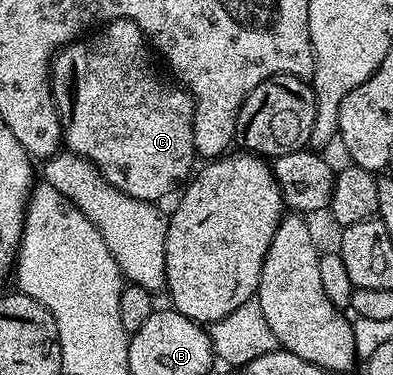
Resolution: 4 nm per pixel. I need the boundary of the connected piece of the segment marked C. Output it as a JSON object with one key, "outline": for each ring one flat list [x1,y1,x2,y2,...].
{"outline":[[116,19,102,31,103,36,92,34,88,43,76,41,60,47,51,60,51,93,63,127,62,146,92,164,105,182,121,194,154,204,159,201,155,199,178,188,192,174,191,166,197,160,195,100,186,87,170,78,162,79,151,68,152,48,131,19]]}

